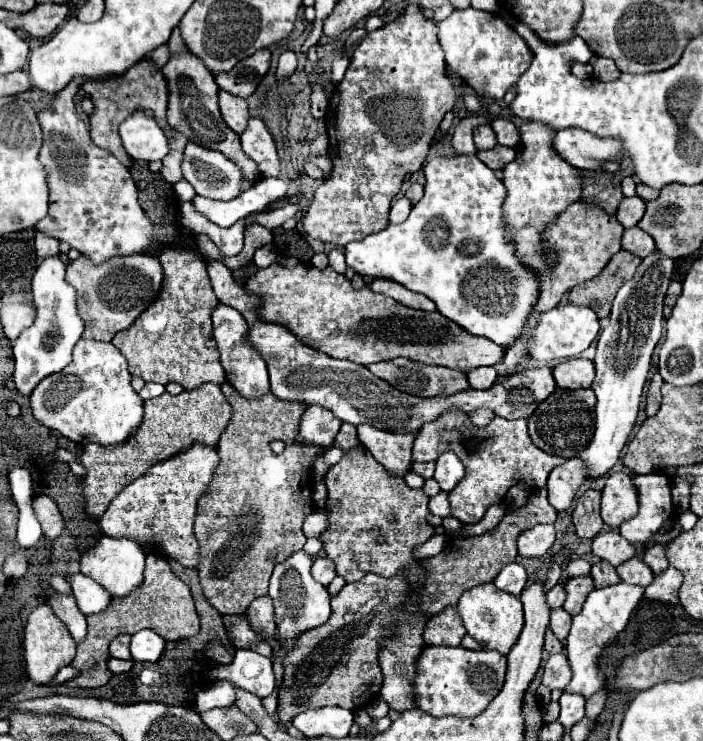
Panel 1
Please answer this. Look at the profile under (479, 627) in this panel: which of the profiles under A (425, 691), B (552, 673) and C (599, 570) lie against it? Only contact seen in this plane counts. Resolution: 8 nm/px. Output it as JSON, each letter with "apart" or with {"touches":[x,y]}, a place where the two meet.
{"A":{"touches":[495,650]},"B":"apart","C":"apart"}

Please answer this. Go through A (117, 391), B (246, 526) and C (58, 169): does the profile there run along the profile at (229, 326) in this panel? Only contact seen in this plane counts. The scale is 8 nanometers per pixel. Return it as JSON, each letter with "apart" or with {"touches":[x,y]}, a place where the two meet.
{"A":"apart","B":{"touches":[244,395]},"C":"apart"}

